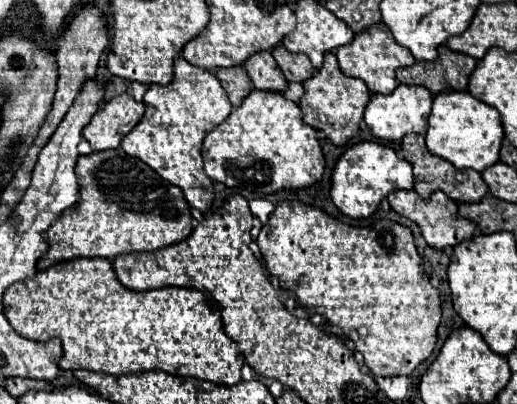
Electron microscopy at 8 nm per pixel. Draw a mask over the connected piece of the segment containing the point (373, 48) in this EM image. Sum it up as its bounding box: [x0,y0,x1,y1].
[336,23,416,93]

